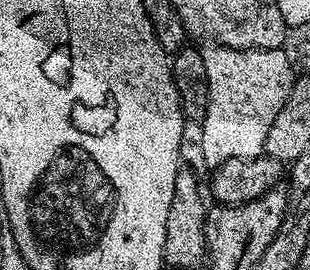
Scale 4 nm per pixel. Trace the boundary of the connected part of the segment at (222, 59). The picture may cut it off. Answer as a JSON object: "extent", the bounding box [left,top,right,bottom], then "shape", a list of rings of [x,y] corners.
{"extent":[200,48,294,169],"shape":[[[203,48],[210,97],[200,131],[200,151],[215,169],[231,159],[256,159],[264,154],[266,133],[282,109],[294,82],[287,50]]]}

